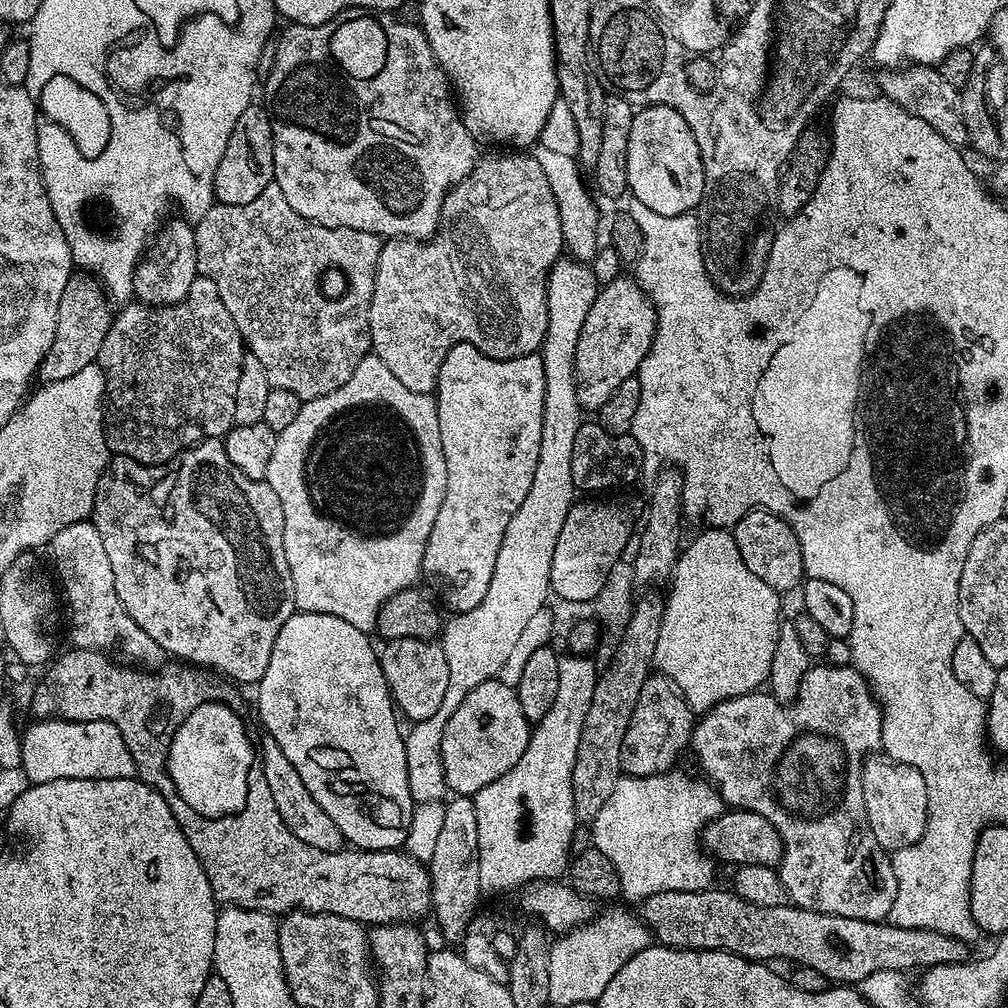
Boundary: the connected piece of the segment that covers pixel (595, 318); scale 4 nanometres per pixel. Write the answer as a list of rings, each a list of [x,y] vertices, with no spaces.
[[[621,275],[616,276],[597,291],[594,306],[590,306],[590,314],[586,314],[586,322],[582,322],[582,334],[578,338],[578,350],[574,354],[574,374],[576,375],[576,393],[581,409],[598,410],[626,382],[626,378],[637,375],[640,364],[650,350],[648,340],[652,334],[652,311],[647,301],[632,284],[625,283]]]

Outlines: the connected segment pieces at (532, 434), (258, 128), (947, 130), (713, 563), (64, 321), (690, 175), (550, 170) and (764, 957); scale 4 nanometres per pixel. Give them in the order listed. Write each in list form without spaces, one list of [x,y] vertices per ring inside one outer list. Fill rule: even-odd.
[[[453,344],[440,367],[434,399],[438,410],[438,431],[442,433],[442,454],[446,454],[446,498],[438,510],[434,528],[426,542],[422,572],[440,595],[439,603],[449,613],[469,612],[486,598],[502,534],[518,506],[530,494],[538,450],[542,446],[542,410],[546,394],[543,355],[531,352],[509,360],[495,360],[480,353],[473,344]]]
[[[253,102],[238,122],[234,122],[234,130],[230,130],[230,142],[226,142],[226,154],[222,154],[222,162],[218,162],[218,170],[214,174],[215,203],[230,206],[246,206],[246,202],[254,202],[262,190],[274,180],[274,138],[272,137],[272,120],[268,117],[267,107]]]
[[[914,64],[901,67],[899,70],[881,72],[884,73],[880,76],[879,91],[883,95],[890,100],[895,100],[898,106],[902,106],[902,110],[922,118],[922,122],[926,122],[926,126],[934,126],[934,130],[938,130],[938,134],[942,134],[942,138],[946,138],[946,142],[957,146],[969,143],[968,125],[965,117],[962,115],[961,109],[960,112],[956,109],[959,104],[960,107],[962,104],[961,89],[946,82],[946,78],[942,78],[939,70],[932,66]],[[900,70],[901,72],[896,72]]]
[[[705,527],[703,531],[704,533],[701,536],[694,537],[689,544],[687,541],[686,547],[676,558],[676,566],[673,568],[670,577],[672,589],[666,592],[662,630],[658,630],[658,646],[656,647],[656,659],[654,661],[659,675],[668,677],[679,688],[680,693],[688,701],[688,705],[692,707],[693,713],[696,714],[709,712],[711,708],[718,706],[723,700],[738,698],[747,692],[755,692],[767,681],[768,675],[770,674],[770,666],[774,662],[774,650],[778,642],[778,630],[782,623],[782,617],[780,617],[781,593],[765,587],[761,578],[758,578],[746,566],[739,553],[738,546],[735,545],[733,533],[726,528]]]
[[[80,270],[68,279],[66,290],[62,290],[62,298],[58,301],[54,342],[40,363],[38,376],[44,384],[70,378],[70,374],[78,374],[78,370],[86,370],[86,366],[99,361],[102,342],[106,342],[106,334],[112,325],[114,308],[111,306],[103,283],[95,276]]]
[[[669,104],[640,108],[633,115],[630,126],[630,146],[626,150],[626,178],[628,192],[637,204],[654,210],[654,214],[688,216],[701,207],[704,198],[704,171],[702,170],[701,141],[694,138],[686,119]]]
[[[539,143],[535,145],[534,155],[538,166],[542,166],[542,170],[546,173],[546,182],[550,182],[550,190],[558,202],[558,214],[562,218],[562,238],[567,255],[574,260],[591,262],[602,244],[599,242],[600,216],[596,213],[595,202],[592,201],[593,193],[590,188],[588,193],[588,188],[584,185],[585,173],[575,156],[554,154]]]
[[[719,886],[704,888],[701,892],[663,892],[662,894],[654,894],[647,896],[644,900],[639,901],[638,915],[645,924],[648,925],[648,931],[659,943],[666,945],[668,948],[693,948],[694,950],[722,950],[723,952],[733,952],[747,960],[758,960],[761,962],[776,962],[772,960],[793,960],[793,965],[801,968],[809,968],[810,970],[818,970],[818,974],[822,974],[830,982],[835,982],[840,986],[858,986],[862,982],[862,978],[867,978],[870,974],[878,974],[878,970],[894,970],[905,974],[911,973],[911,968],[920,968],[919,970],[927,970],[934,966],[942,966],[943,964],[963,964],[969,959],[969,945],[959,938],[950,938],[949,932],[938,934],[938,930],[910,930],[902,928],[891,922],[881,922],[878,920],[859,920],[858,918],[842,918],[834,914],[826,914],[825,912],[816,912],[812,908],[797,908],[791,903],[782,906],[758,906],[746,902],[740,896],[731,890],[723,892]]]

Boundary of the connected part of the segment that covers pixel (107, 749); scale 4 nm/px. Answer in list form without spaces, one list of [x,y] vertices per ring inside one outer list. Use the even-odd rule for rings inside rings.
[[[69,720],[61,723],[44,723],[44,727],[32,727],[26,736],[28,744],[24,744],[24,765],[32,772],[36,780],[48,780],[60,776],[97,776],[102,780],[130,780],[136,776],[134,758],[130,750],[126,750],[126,742],[122,734],[116,731],[116,725],[105,720],[85,720],[75,723]]]

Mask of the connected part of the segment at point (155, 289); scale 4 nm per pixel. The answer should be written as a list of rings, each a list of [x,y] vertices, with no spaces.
[[[179,218],[159,233],[160,244],[140,261],[132,276],[133,293],[141,303],[155,307],[176,304],[184,300],[190,286],[199,275],[197,270],[197,244],[195,229],[189,221]]]

